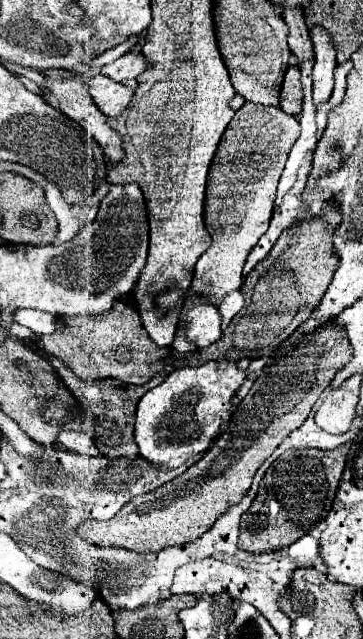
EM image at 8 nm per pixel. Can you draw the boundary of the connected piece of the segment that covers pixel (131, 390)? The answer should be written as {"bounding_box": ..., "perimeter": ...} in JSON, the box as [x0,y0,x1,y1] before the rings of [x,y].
{"bounding_box":[45,354,165,458],"perimeter":[[[45,354],[47,360],[51,360],[53,368],[57,370],[57,374],[61,376],[61,380],[65,382],[65,386],[69,388],[69,392],[77,398],[77,402],[83,406],[85,410],[85,418],[83,418],[83,432],[93,440],[95,438],[95,446],[99,448],[99,452],[107,458],[115,458],[115,456],[127,456],[127,458],[135,458],[137,452],[137,444],[133,440],[133,424],[135,424],[135,406],[139,402],[139,398],[155,388],[159,382],[165,380],[165,374],[161,372],[159,376],[151,378],[151,382],[143,384],[143,386],[133,386],[133,384],[123,384],[119,380],[103,380],[87,382],[87,380],[79,380],[71,368],[63,368],[63,364],[57,358],[51,358],[51,354]]]}

